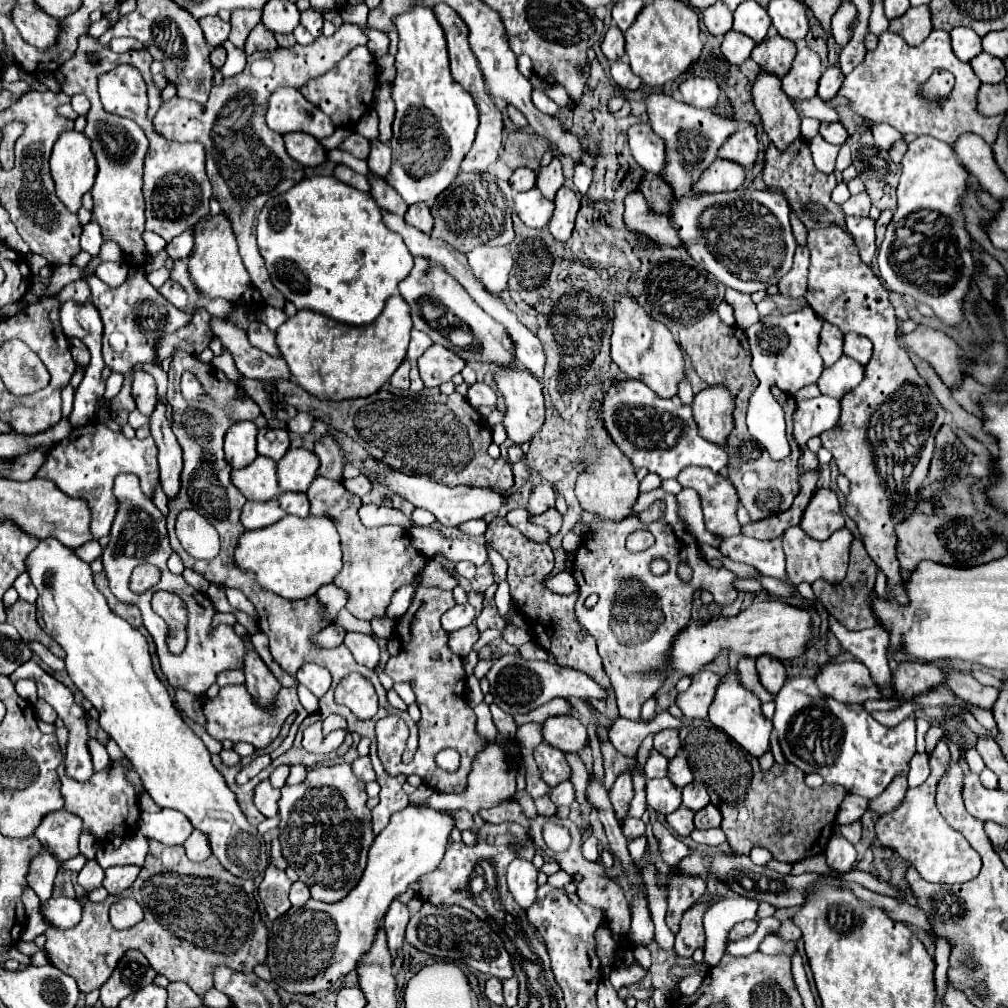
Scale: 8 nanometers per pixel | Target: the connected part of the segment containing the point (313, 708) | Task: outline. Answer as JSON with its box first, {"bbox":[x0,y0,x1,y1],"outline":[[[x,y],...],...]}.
{"bbox":[298,685,319,715],"outline":[[[298,685],[298,695],[300,695],[300,703],[304,705],[304,709],[312,715],[312,713],[318,713],[319,709],[319,699],[315,697],[306,687]]]}

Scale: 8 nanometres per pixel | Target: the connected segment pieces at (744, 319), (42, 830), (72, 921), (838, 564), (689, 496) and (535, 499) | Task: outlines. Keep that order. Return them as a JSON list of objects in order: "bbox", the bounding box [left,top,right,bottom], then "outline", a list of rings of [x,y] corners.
[{"bbox":[725,289,759,329],"outline":[[[726,289],[725,300],[734,309],[736,327],[748,329],[750,325],[754,325],[754,323],[759,321],[757,307],[752,303],[750,295],[740,293],[740,291],[734,291],[734,289]]]},{"bbox":[36,809,82,861],"outline":[[[64,809],[48,813],[36,829],[40,843],[56,857],[56,861],[68,861],[78,855],[78,837],[82,833],[82,821],[74,813]]]},{"bbox":[42,897,82,929],"outline":[[[50,897],[42,903],[42,915],[58,929],[70,929],[80,921],[82,903],[72,897]]]},{"bbox":[782,525,852,585],"outline":[[[798,525],[792,529],[784,531],[782,537],[782,545],[784,545],[784,555],[786,555],[786,571],[788,571],[788,579],[792,585],[798,585],[802,581],[806,583],[814,583],[818,579],[824,579],[828,583],[840,583],[846,577],[846,567],[848,567],[848,549],[852,543],[852,531],[848,527],[838,529],[836,533],[832,533],[830,539],[826,541],[816,541],[812,537],[808,537]]]},{"bbox":[676,489,722,547],"outline":[[[682,489],[678,495],[676,495],[678,503],[680,503],[680,513],[682,513],[682,519],[688,521],[688,529],[690,533],[696,537],[698,543],[708,543],[712,547],[718,547],[722,543],[720,537],[714,537],[714,533],[708,533],[708,529],[704,527],[704,521],[702,521],[702,507],[700,507],[700,499],[696,495],[694,489]]]},{"bbox":[528,483,554,513],"outline":[[[541,483],[533,487],[530,497],[528,497],[528,513],[544,513],[548,507],[554,507],[554,492],[551,485]]]}]

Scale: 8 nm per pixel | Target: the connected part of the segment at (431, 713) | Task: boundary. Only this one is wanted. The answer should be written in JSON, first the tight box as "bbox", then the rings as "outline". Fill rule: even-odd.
{"bbox":[384,589,486,793],"outline":[[[418,589],[412,601],[412,617],[402,617],[398,619],[396,631],[402,641],[402,651],[394,657],[388,659],[384,673],[394,681],[394,683],[410,683],[418,707],[422,711],[422,717],[418,721],[420,729],[420,745],[418,751],[404,771],[406,775],[416,773],[424,779],[428,787],[440,793],[460,793],[466,787],[466,777],[472,769],[472,759],[474,755],[486,745],[482,737],[476,735],[474,723],[476,715],[474,711],[466,705],[464,689],[466,689],[466,673],[462,667],[462,659],[456,657],[448,649],[448,633],[440,627],[440,617],[446,613],[450,607],[454,607],[454,597],[452,591],[442,591],[442,589]],[[444,747],[456,747],[458,753],[462,755],[460,769],[456,773],[446,773],[440,771],[434,763],[434,755],[444,749]]]}

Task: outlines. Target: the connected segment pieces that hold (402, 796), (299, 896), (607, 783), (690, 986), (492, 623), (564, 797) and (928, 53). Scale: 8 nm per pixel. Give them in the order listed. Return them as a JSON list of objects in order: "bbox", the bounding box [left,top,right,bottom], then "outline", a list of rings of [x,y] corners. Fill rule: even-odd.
[{"bbox":[370,747,408,835],"outline":[[[370,747],[370,759],[372,759],[374,771],[378,775],[378,785],[382,787],[380,803],[372,809],[372,829],[374,829],[374,835],[378,835],[388,825],[390,815],[408,805],[408,795],[402,789],[402,785],[406,783],[406,775],[390,777],[384,771],[380,759],[376,757],[376,747]]]},{"bbox":[290,881,310,907],"outline":[[[302,881],[292,883],[292,889],[290,889],[290,901],[292,901],[292,905],[302,907],[308,899],[310,899],[310,891],[308,891],[308,887],[306,887]]]},{"bbox":[594,723,636,789],"outline":[[[594,723],[596,727],[596,735],[600,739],[600,747],[602,747],[602,757],[604,757],[604,773],[606,773],[606,779],[604,779],[604,787],[610,789],[612,783],[616,781],[618,773],[626,771],[626,769],[634,769],[636,765],[636,759],[630,759],[630,757],[624,757],[622,753],[618,753],[614,749],[614,745],[610,743],[608,739],[608,731],[604,725],[600,723]]]},{"bbox":[678,973,706,995],"outline":[[[694,973],[694,975],[686,977],[686,979],[682,979],[682,981],[678,983],[678,985],[680,985],[680,993],[682,993],[682,995],[692,995],[692,993],[700,987],[704,975],[706,975],[706,973]]]},{"bbox":[476,585,506,633],"outline":[[[496,585],[488,587],[486,593],[484,593],[484,609],[478,615],[478,619],[476,619],[476,627],[478,627],[480,633],[486,631],[486,629],[498,629],[498,631],[502,631],[506,627],[506,621],[498,615],[496,605],[494,605],[494,591],[496,591]]]},{"bbox":[550,781,574,807],"outline":[[[562,781],[558,787],[554,787],[550,791],[550,799],[552,799],[552,803],[556,807],[560,807],[560,805],[568,807],[574,801],[574,787],[572,787],[572,783],[570,781]]]},{"bbox":[838,31,1002,145],"outline":[[[884,31],[880,35],[878,47],[874,51],[868,51],[864,61],[850,75],[846,75],[838,97],[846,97],[850,101],[848,107],[860,117],[888,123],[902,135],[932,135],[952,145],[962,133],[976,133],[986,143],[992,143],[996,139],[998,125],[1002,123],[1002,115],[984,117],[976,111],[976,91],[980,85],[982,83],[972,71],[970,63],[962,63],[954,55],[950,47],[950,35],[946,31],[932,31],[928,39],[916,47],[910,47],[904,39],[900,39],[900,35]],[[936,69],[950,71],[956,77],[956,85],[946,101],[942,101],[938,107],[930,107],[918,97],[918,87]]]}]

